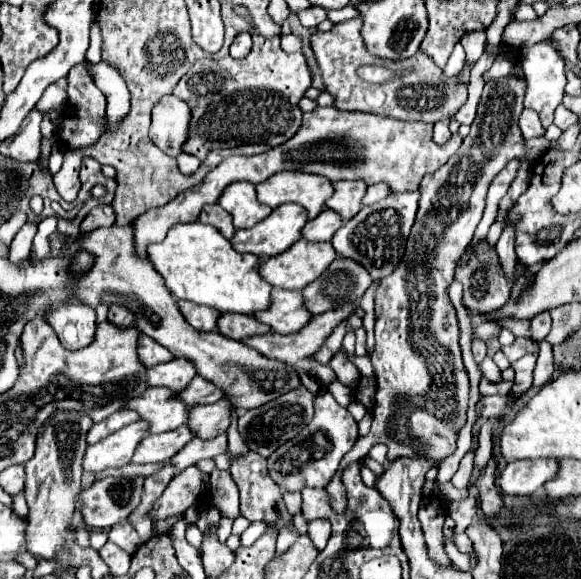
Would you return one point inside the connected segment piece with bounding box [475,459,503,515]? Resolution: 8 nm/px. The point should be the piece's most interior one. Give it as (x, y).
(490, 500)

